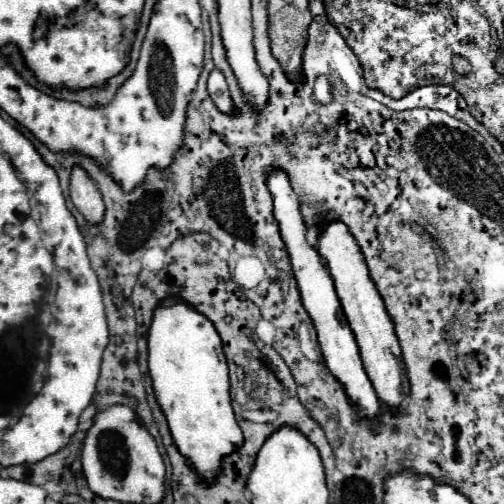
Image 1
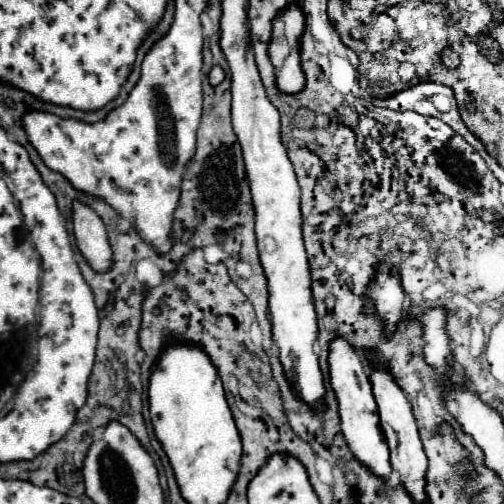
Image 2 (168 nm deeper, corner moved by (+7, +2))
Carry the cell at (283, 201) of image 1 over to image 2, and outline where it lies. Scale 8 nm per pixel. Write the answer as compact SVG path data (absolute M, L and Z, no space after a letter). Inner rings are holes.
M337 337L329 345L329 369L331 369L331 385L339 401L339 415L341 415L341 431L343 437L355 455L355 459L365 465L375 477L389 481L391 477L391 463L389 463L389 447L385 445L385 435L377 415L377 403L373 397L373 389L369 379L363 373L363 365L355 349L343 339Z

